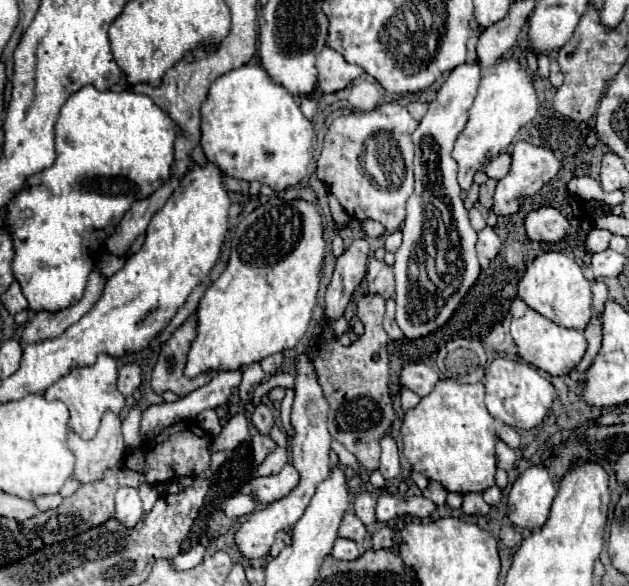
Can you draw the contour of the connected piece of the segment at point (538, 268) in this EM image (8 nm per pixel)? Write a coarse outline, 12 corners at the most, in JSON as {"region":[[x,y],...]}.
{"region":[[545,252],[519,298],[563,328],[591,318],[591,282],[577,262]]}

